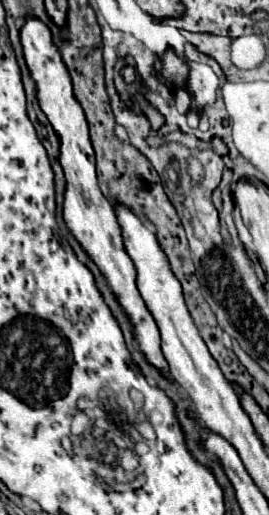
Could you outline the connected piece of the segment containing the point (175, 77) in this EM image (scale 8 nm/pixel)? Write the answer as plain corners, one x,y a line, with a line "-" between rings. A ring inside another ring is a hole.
169,48
165,56
161,58
161,72
173,86
181,86
187,82
187,66
181,58
175,56
175,52

